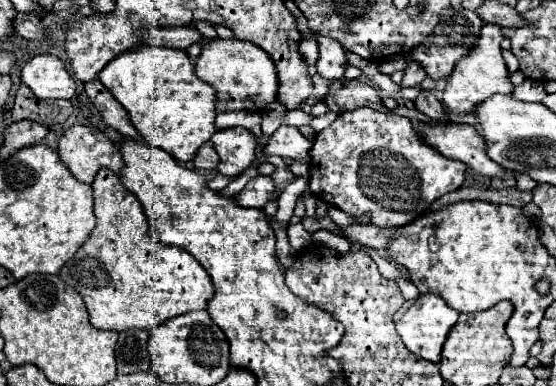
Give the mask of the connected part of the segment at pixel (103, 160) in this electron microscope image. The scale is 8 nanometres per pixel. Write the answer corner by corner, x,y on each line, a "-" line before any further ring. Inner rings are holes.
74,125
70,127
58,147
60,159
66,163
70,173
80,183
92,183
94,175
100,167
110,169
112,173
120,173
124,167
122,155
116,145
98,129
90,125

